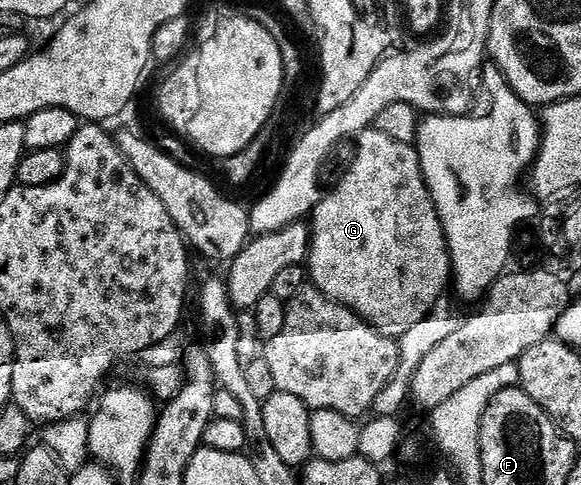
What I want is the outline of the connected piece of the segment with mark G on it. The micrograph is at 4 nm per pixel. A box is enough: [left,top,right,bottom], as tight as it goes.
[307,126,451,338]

